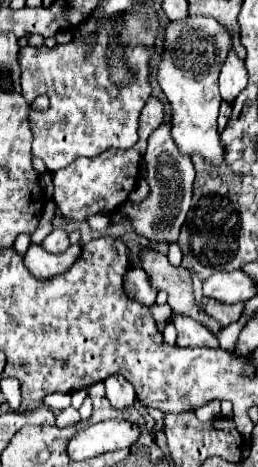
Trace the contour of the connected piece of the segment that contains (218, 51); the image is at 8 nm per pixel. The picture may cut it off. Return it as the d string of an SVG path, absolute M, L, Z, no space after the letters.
M189 16L185 20L173 22L165 30L165 54L159 64L159 84L173 110L171 136L179 152L185 156L199 154L213 166L221 164L225 156L225 148L217 130L217 114L221 104L217 76L229 48L229 34L215 18Z

